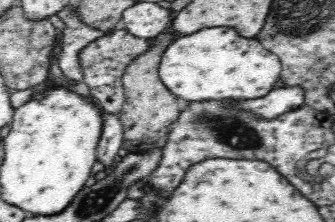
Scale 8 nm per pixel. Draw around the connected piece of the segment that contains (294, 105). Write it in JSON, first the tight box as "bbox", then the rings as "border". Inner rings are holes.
{"bbox":[236,85,306,119],"border":[[[278,85],[271,89],[264,97],[246,101],[246,103],[236,103],[238,108],[246,108],[262,116],[262,118],[272,119],[283,113],[294,111],[306,103],[306,90],[302,85]]]}

